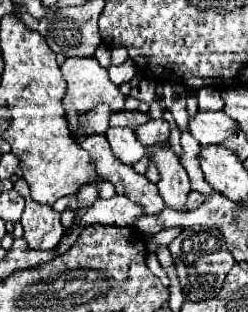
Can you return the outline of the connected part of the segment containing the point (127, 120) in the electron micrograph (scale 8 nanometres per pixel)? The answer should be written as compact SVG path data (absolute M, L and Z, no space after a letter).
M121 111L117 115L111 115L109 125L111 127L130 127L134 129L139 125L143 125L145 121L149 121L151 115L149 113L141 113L141 111Z

